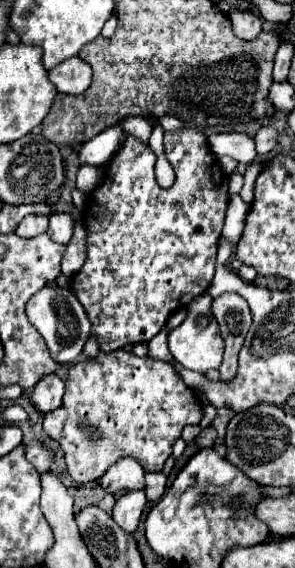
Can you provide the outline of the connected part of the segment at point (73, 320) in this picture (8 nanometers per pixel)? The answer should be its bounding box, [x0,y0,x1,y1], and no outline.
[26,284,90,364]

